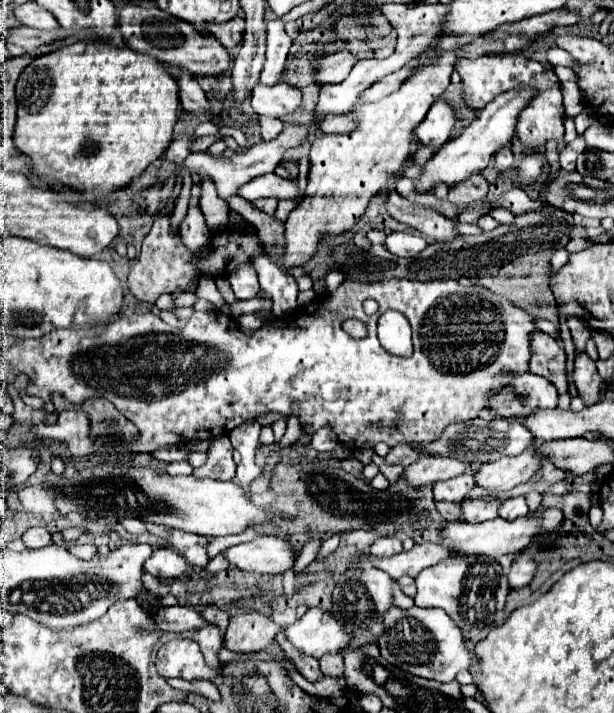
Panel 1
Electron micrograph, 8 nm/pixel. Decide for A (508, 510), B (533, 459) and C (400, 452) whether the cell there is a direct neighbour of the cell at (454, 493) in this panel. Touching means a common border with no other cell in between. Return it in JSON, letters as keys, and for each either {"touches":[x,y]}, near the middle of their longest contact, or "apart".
{"A":"apart","B":{"touches":[473,477]},"C":"apart"}

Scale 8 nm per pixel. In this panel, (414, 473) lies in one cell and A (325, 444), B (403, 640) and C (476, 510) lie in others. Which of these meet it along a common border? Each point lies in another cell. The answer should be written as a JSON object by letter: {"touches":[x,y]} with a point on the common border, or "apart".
{"A":"apart","B":"apart","C":"apart"}

